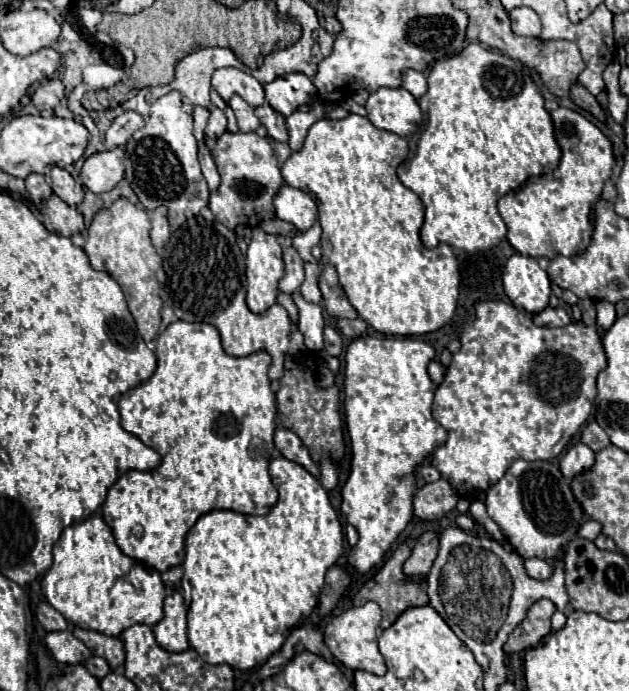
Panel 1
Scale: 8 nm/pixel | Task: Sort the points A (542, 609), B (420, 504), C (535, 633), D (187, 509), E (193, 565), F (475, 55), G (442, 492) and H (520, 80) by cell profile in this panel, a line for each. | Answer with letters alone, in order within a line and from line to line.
A C
B G
D
E
F H

